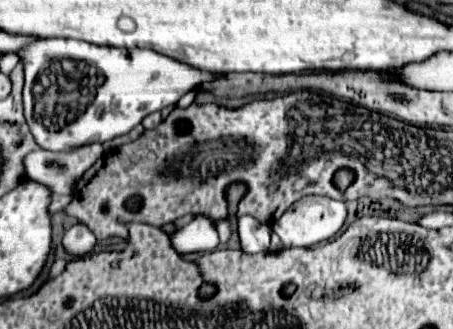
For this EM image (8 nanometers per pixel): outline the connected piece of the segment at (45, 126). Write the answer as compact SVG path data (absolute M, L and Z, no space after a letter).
M48 38L38 40L18 52L24 60L24 116L36 144L50 152L68 152L94 142L106 142L116 136L128 134L144 116L176 104L188 90L208 80L216 74L196 70L168 56L152 50L122 50L110 46L86 44L80 40Z

